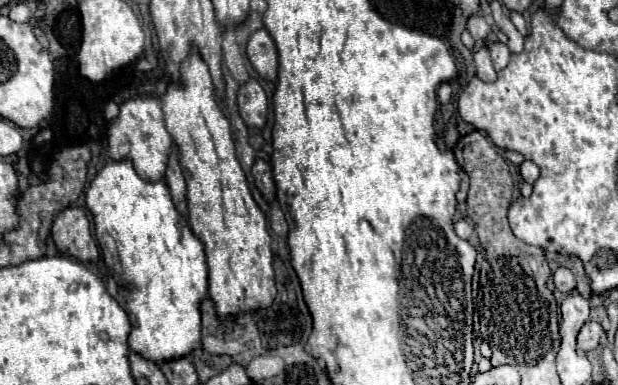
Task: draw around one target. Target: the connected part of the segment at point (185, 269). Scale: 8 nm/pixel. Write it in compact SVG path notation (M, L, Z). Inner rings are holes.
M129 159L125 161L119 161L119 163L107 163L99 173L97 177L91 181L89 189L87 189L87 195L85 195L85 201L87 201L87 209L91 211L93 215L93 223L95 223L95 237L97 239L105 239L105 235L113 237L115 243L117 243L117 251L119 251L119 269L113 271L111 279L107 279L107 291L109 295L113 295L113 299L119 303L119 307L127 313L129 321L131 321L131 335L129 335L129 349L131 351L137 351L137 355L145 355L145 359L153 359L153 363L161 365L165 363L165 359L181 359L181 355L189 355L193 349L197 349L201 345L201 303L207 295L207 263L205 263L205 249L203 249L203 243L193 235L193 231L189 229L187 221L177 213L173 201L171 201L171 195L169 195L169 189L165 185L165 181L157 181L157 183L149 183L149 181L143 181Z

